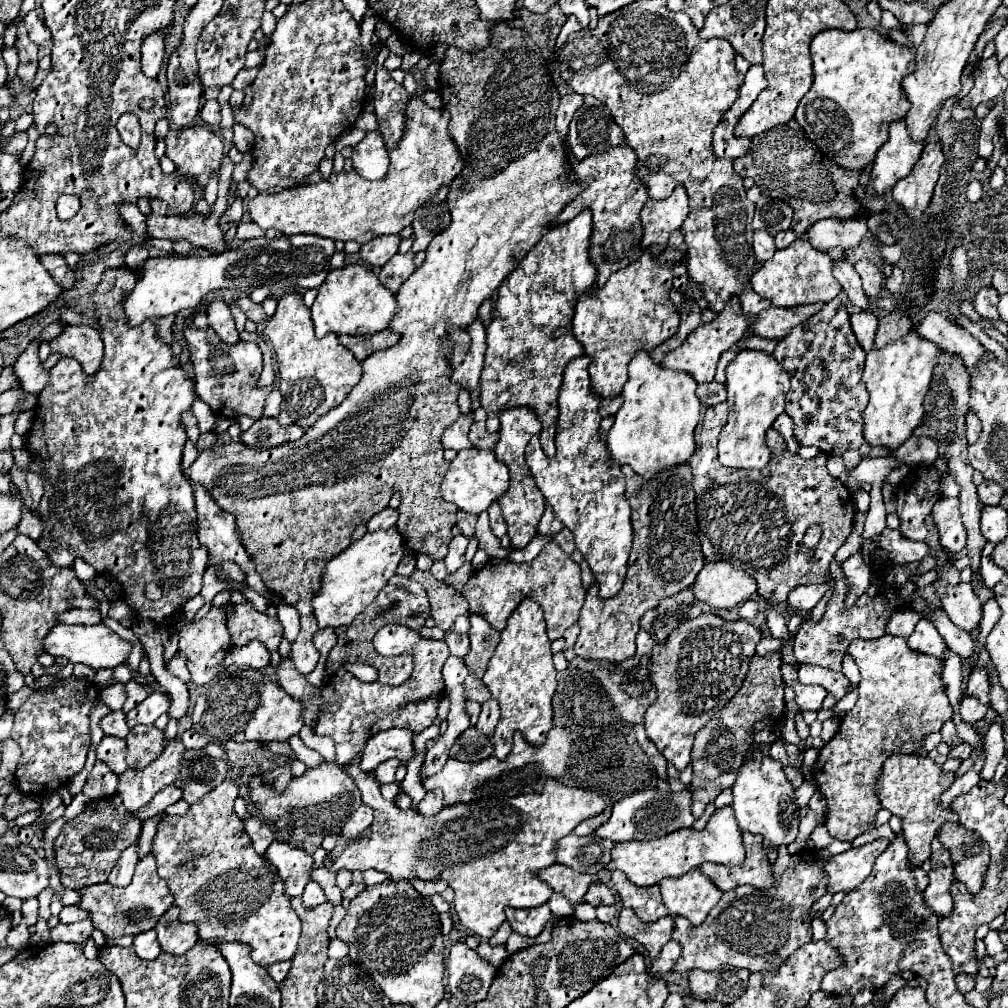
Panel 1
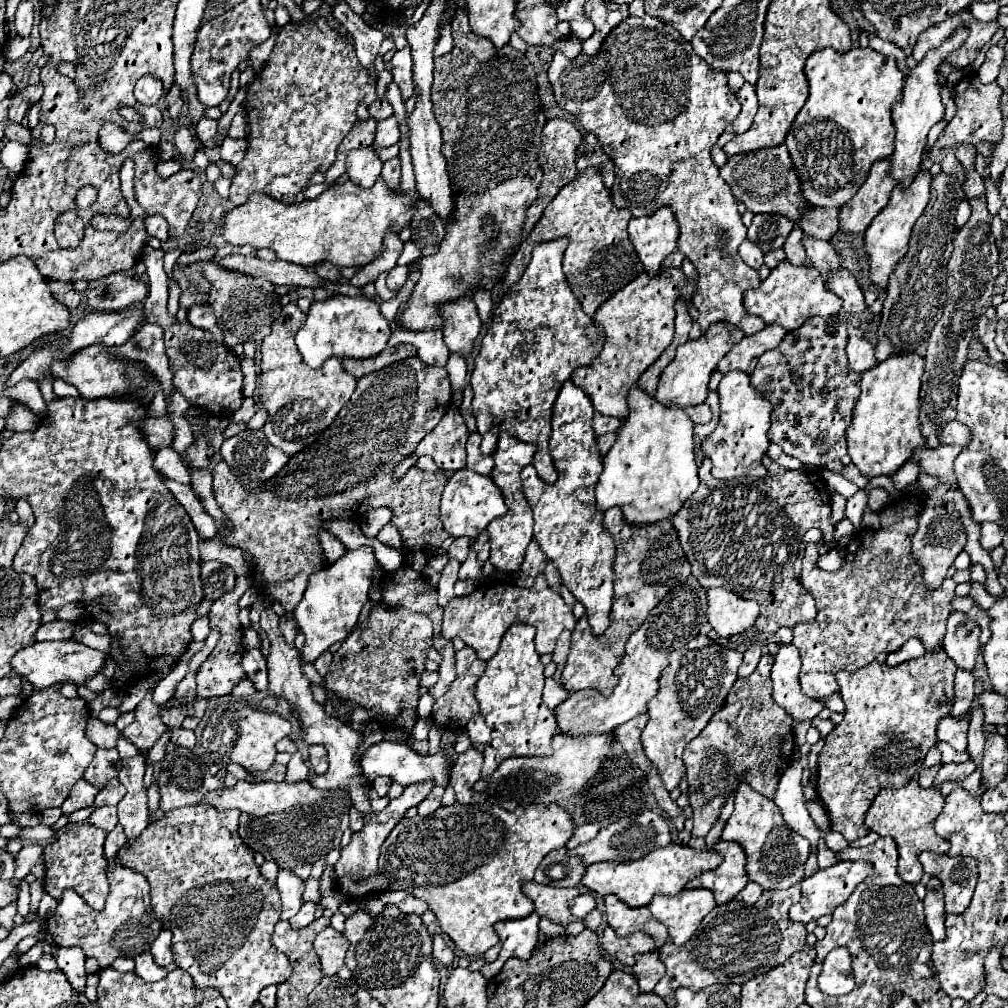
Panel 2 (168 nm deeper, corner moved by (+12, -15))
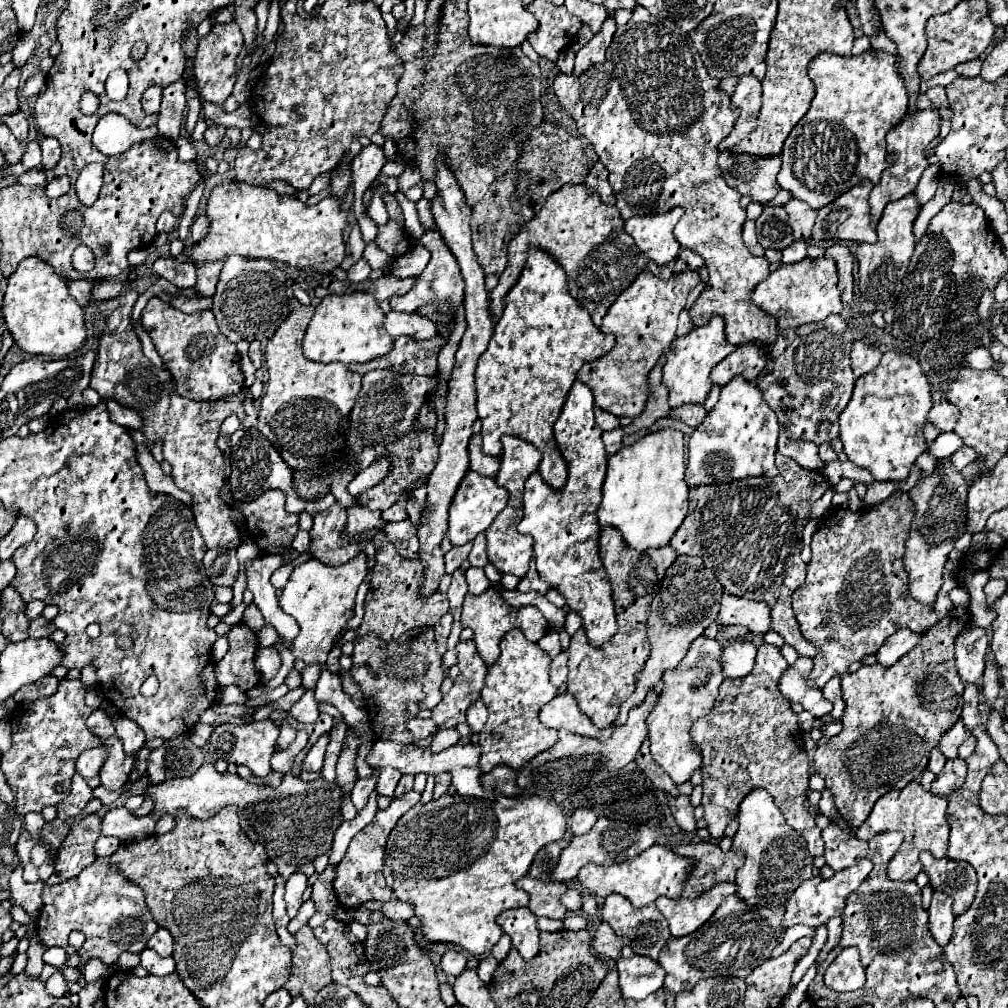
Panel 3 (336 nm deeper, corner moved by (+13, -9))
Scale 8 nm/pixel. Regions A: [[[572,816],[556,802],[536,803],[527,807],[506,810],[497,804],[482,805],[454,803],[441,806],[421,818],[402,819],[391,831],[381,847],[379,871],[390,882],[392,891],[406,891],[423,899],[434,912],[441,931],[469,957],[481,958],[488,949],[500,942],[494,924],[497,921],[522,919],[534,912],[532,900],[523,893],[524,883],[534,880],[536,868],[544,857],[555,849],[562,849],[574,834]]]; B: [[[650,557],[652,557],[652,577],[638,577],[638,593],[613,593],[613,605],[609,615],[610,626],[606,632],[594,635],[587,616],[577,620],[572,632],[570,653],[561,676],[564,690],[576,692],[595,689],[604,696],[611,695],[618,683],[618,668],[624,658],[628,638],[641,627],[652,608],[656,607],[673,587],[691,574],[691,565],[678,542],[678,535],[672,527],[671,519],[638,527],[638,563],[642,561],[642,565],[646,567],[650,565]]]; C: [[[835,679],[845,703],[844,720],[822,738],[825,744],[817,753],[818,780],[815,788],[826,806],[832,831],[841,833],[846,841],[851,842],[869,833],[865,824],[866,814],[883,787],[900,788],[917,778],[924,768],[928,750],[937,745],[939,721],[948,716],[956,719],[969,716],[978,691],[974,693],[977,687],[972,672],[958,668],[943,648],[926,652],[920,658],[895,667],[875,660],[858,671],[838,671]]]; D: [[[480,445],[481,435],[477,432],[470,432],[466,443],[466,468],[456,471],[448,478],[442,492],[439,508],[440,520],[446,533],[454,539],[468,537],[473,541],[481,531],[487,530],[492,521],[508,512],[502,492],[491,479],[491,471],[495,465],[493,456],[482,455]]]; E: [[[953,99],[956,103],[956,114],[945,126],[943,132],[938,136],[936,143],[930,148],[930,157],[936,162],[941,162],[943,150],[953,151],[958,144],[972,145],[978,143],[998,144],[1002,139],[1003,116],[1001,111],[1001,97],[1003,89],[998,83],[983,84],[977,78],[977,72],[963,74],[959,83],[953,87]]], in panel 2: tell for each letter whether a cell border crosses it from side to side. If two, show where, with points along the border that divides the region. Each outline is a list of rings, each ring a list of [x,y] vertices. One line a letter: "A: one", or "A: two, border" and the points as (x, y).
A: one
B: one
C: two, border (958, 668), (954, 673), (951, 715)
D: two, border (466, 468), (479, 474), (490, 476)
E: one

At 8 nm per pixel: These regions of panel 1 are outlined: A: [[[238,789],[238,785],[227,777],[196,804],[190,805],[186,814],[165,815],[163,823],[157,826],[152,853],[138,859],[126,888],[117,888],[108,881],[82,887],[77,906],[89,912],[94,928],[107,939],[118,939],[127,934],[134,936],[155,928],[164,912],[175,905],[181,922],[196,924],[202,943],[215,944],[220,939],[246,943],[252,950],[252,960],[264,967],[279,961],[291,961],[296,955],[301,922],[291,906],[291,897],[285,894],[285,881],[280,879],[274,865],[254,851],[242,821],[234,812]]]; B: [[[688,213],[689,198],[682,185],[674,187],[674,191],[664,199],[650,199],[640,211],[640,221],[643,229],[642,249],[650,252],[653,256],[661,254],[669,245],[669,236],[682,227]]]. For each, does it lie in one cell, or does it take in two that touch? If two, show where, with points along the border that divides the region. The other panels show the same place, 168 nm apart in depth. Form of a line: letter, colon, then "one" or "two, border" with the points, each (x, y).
A: two, border (150, 853), (155, 859), (156, 872), (165, 881), (174, 904)
B: one

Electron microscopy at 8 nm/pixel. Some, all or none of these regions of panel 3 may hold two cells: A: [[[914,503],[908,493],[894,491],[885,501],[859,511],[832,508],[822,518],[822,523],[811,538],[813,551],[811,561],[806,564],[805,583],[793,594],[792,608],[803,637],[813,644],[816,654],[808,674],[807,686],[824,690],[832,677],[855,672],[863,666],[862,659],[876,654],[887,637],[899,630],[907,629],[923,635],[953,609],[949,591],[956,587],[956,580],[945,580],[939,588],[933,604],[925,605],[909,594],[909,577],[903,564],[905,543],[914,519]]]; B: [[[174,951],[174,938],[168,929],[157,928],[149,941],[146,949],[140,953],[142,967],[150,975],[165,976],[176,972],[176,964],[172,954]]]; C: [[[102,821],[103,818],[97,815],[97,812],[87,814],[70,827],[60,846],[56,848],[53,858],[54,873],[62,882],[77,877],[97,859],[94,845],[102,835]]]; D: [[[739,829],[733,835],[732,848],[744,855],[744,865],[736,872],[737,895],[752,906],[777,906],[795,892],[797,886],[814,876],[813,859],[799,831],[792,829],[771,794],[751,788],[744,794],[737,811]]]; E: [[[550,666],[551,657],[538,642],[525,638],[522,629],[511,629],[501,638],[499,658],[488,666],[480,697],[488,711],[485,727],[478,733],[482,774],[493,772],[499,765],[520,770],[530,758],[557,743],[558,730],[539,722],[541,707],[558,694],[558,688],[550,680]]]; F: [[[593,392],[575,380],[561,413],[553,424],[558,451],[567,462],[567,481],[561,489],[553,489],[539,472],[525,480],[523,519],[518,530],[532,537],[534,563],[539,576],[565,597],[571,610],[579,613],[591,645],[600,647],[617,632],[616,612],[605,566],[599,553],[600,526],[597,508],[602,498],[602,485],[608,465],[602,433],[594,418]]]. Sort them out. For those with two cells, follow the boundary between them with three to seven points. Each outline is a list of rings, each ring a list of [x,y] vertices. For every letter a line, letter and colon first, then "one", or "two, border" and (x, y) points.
A: one
B: two, border (146, 948), (150, 947), (160, 955), (171, 956)
C: one
D: one
E: one
F: one

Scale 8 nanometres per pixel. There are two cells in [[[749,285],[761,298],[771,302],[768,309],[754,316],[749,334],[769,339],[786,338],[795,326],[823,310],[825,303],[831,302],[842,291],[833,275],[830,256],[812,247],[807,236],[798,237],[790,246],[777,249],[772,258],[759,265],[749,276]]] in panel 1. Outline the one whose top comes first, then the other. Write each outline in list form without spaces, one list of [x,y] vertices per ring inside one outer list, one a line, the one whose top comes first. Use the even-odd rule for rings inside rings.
[[[807,236],[798,237],[790,246],[777,249],[772,258],[757,267],[749,276],[749,285],[756,294],[782,308],[812,303],[827,303],[838,297],[842,287],[833,275],[833,261],[827,252],[817,250]]]
[[[812,303],[793,308],[782,308],[771,305],[754,316],[749,326],[749,334],[762,336],[762,338],[786,338],[791,330],[803,324],[804,320],[811,318],[820,310],[825,303]]]

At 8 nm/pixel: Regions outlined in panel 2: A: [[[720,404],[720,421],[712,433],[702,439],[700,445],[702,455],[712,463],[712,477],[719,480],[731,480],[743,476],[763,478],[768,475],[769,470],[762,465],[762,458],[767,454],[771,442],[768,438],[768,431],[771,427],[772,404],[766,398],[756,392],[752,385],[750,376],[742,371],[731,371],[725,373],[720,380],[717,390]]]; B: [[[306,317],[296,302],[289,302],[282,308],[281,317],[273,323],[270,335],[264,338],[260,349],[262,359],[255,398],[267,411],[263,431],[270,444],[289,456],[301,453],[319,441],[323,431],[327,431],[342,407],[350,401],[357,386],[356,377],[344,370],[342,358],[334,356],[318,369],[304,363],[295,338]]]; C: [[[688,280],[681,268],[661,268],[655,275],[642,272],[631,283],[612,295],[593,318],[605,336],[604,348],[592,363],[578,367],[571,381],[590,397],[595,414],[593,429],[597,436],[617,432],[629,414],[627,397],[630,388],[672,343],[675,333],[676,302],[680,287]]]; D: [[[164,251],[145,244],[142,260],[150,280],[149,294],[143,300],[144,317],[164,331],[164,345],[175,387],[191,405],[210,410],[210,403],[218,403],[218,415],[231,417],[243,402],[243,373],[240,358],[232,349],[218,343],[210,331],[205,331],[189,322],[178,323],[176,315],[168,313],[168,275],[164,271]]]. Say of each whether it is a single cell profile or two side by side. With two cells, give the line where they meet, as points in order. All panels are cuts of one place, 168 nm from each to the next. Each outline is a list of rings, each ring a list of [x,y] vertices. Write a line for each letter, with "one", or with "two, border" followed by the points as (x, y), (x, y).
A: one
B: one
C: two, border (595, 412), (615, 416), (622, 421)
D: one

